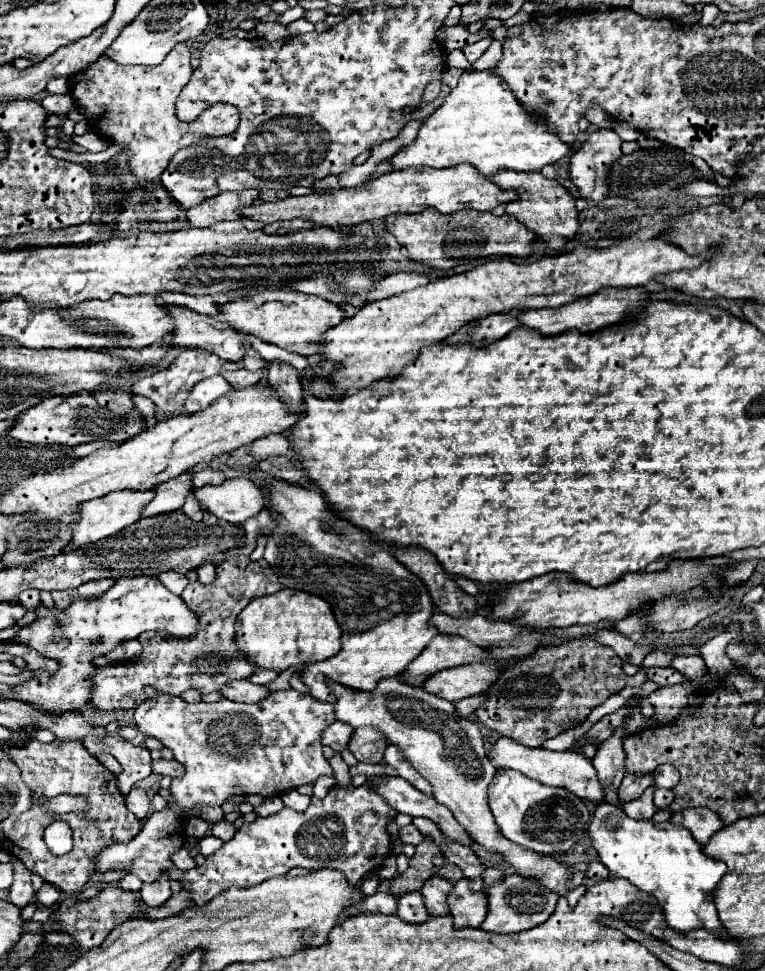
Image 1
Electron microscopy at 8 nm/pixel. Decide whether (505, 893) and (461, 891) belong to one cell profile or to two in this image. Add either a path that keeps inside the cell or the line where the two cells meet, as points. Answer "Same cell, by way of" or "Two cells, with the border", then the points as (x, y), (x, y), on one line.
Two cells, with the border (480, 928), (481, 923), (483, 923), (483, 921), (486, 919), (488, 913), (487, 893), (485, 893), (484, 890)

